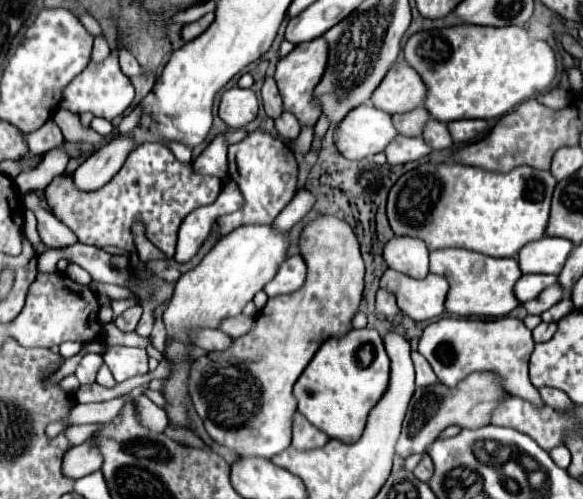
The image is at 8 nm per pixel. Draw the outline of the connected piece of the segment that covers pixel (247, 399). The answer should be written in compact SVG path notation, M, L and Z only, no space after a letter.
M319 215L309 221L299 235L299 253L307 265L305 285L289 295L271 297L257 313L255 327L247 335L235 339L229 349L207 353L191 365L189 395L197 415L205 423L205 431L213 441L233 449L241 457L273 457L291 445L291 423L297 411L297 399L291 393L293 383L325 339L341 337L351 331L351 319L361 303L365 267L359 241L345 221L331 215Z

